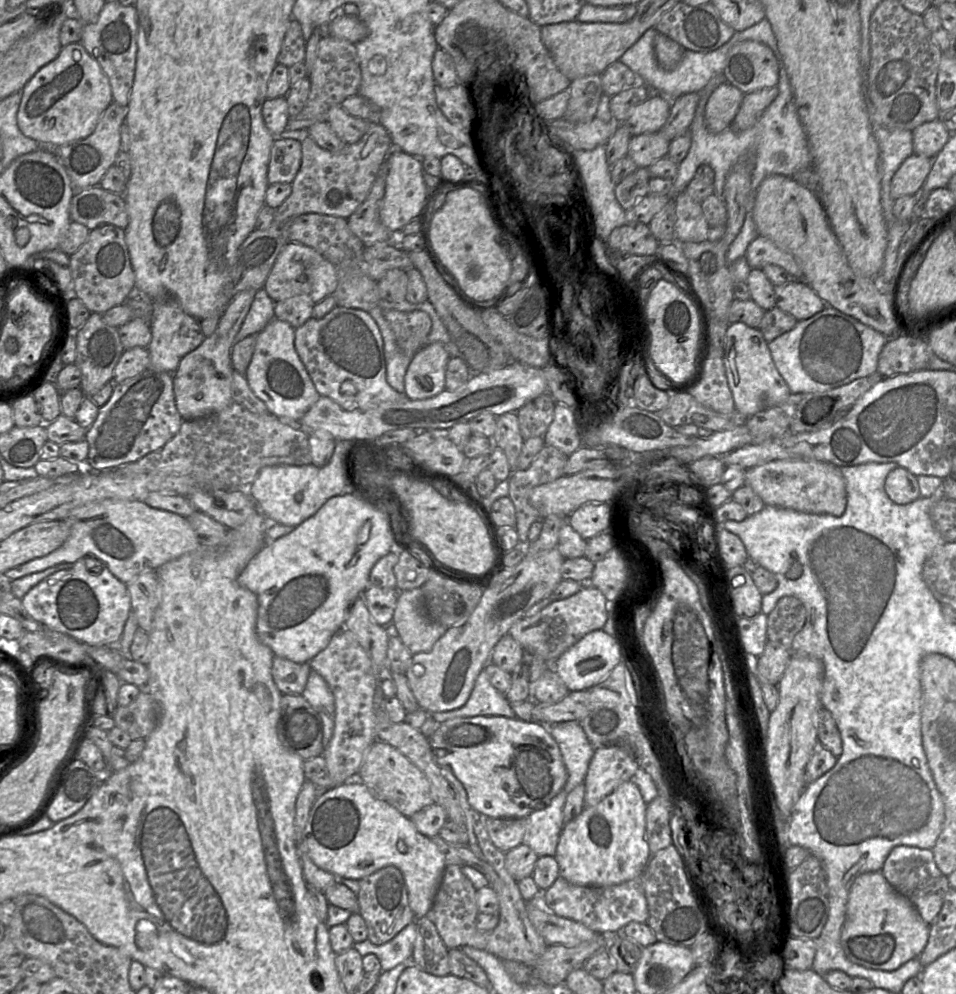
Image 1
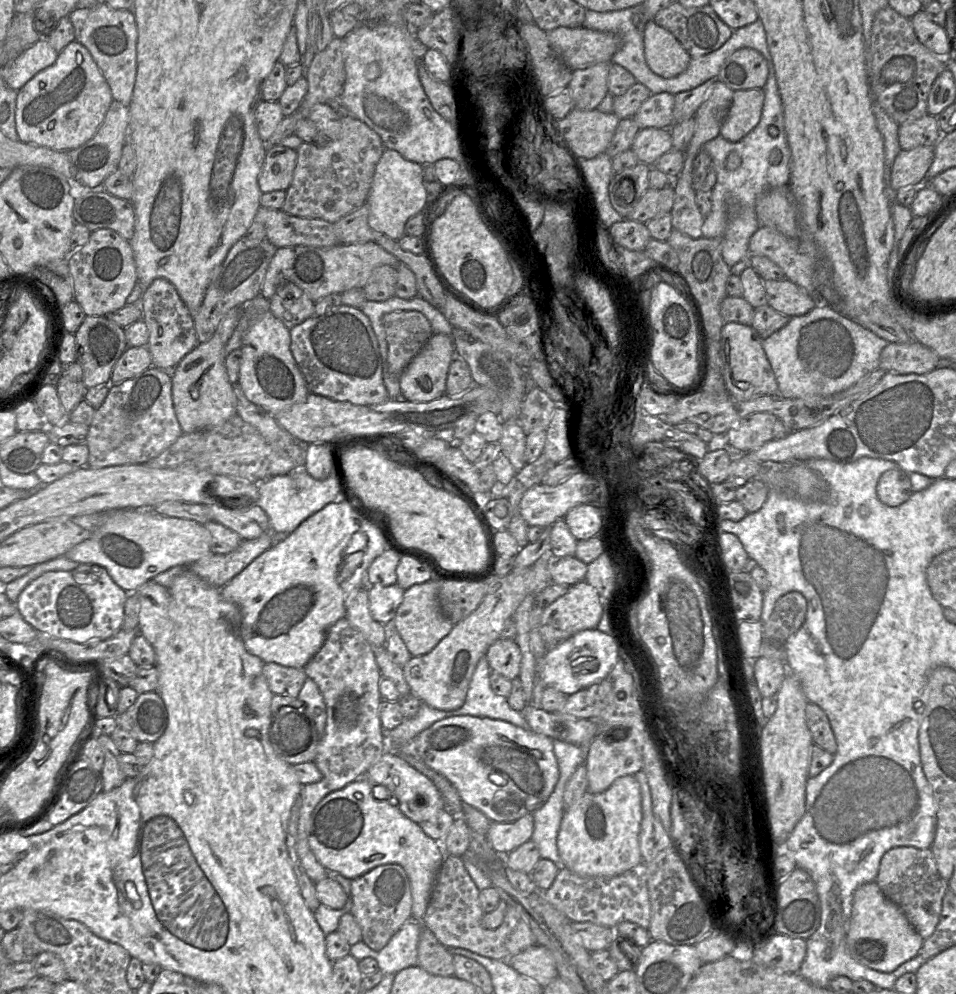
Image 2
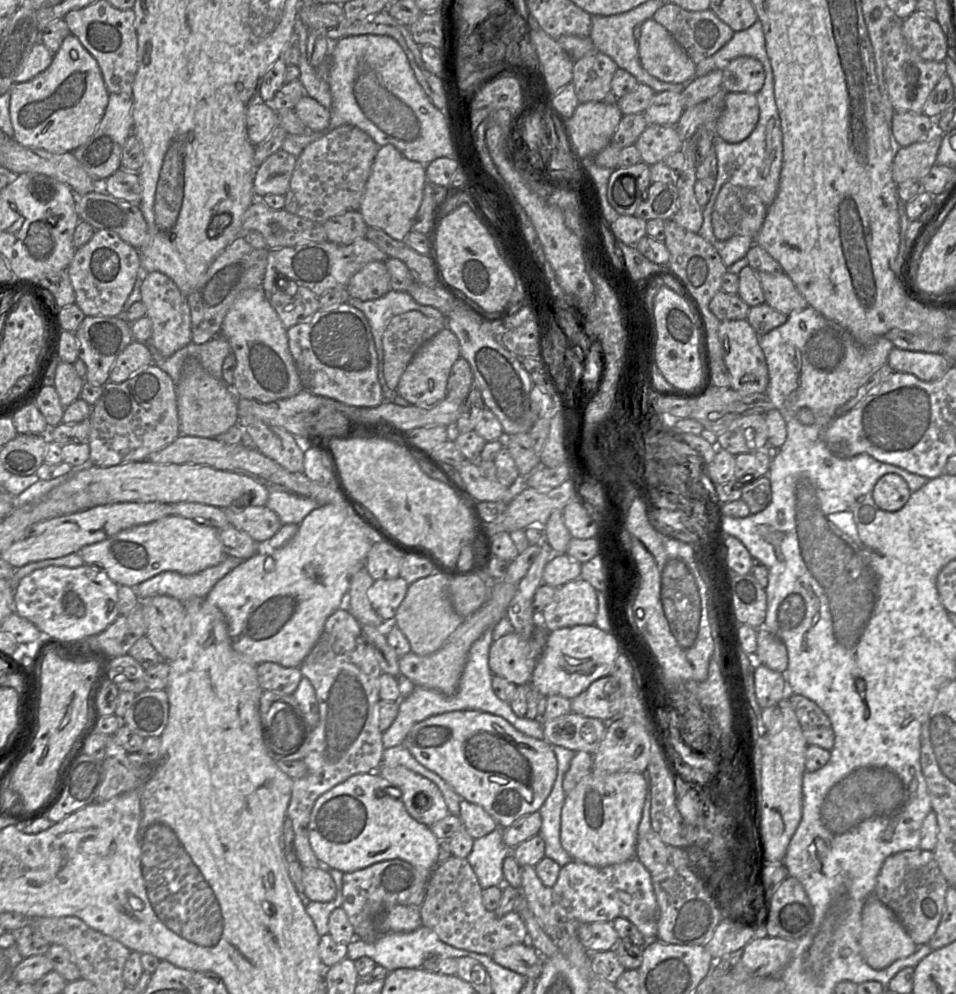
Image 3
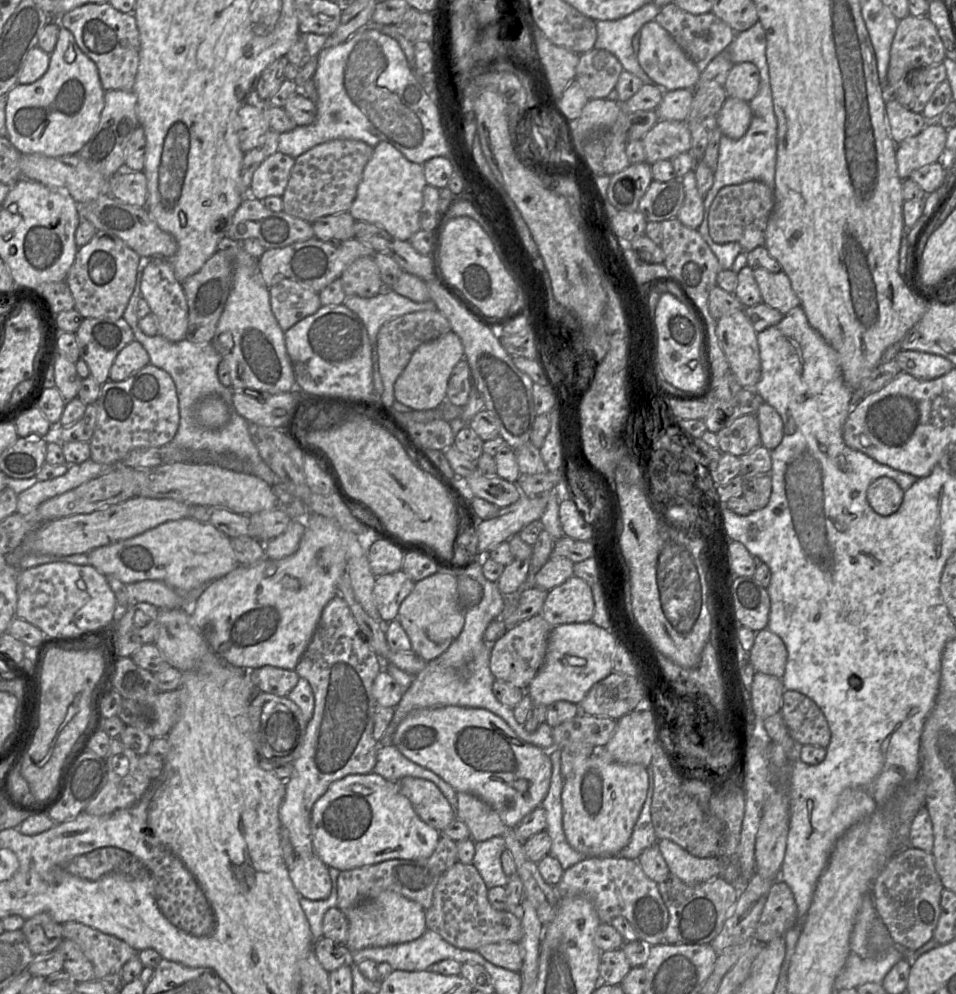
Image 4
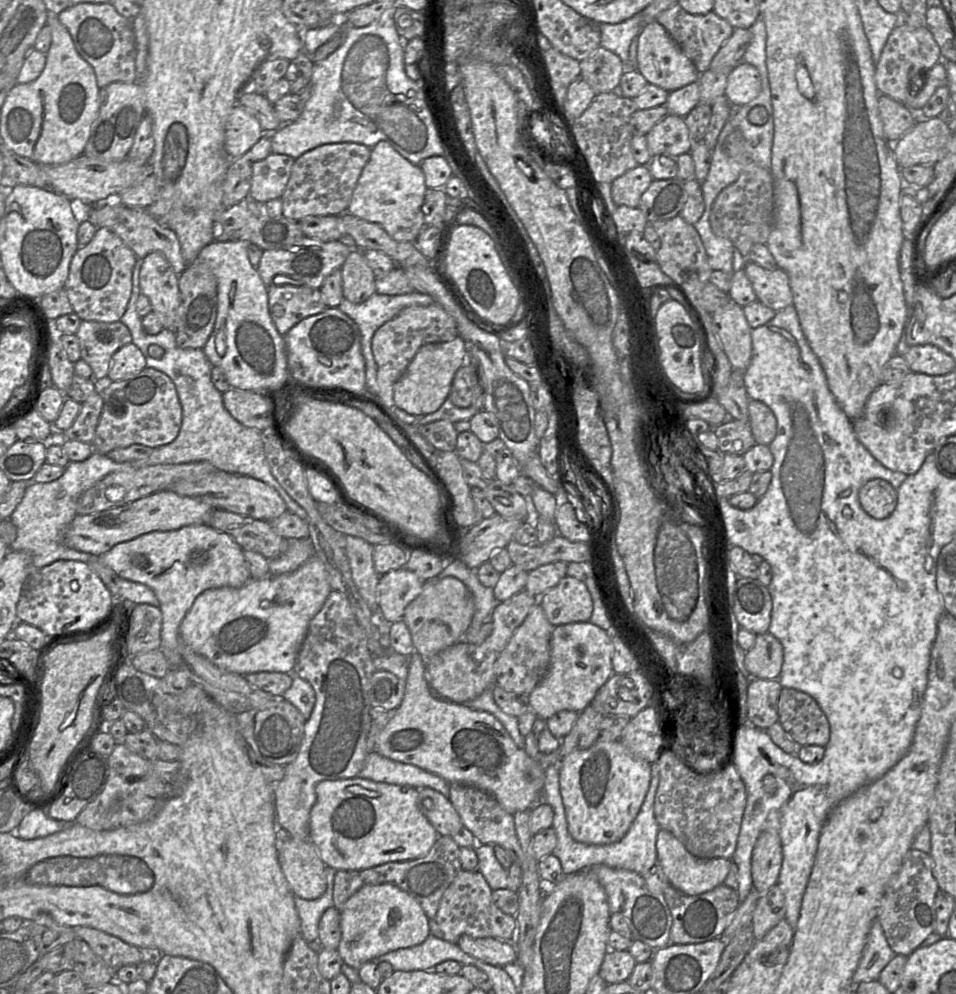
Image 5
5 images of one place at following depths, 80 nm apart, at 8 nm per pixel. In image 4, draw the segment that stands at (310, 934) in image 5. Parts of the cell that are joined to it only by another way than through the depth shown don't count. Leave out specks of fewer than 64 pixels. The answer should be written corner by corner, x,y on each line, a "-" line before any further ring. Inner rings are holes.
328,867
328,871
332,881
331,893
328,898
319,901
300,898
300,905
309,922
314,941
323,937
323,917
326,911
337,905
337,879
341,871
333,867

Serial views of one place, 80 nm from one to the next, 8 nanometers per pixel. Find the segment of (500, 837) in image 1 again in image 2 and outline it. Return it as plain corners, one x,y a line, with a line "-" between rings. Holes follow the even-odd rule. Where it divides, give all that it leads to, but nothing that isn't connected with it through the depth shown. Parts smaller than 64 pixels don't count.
526,814
514,822
492,822
486,837
500,855
507,855
531,839
534,829
532,814

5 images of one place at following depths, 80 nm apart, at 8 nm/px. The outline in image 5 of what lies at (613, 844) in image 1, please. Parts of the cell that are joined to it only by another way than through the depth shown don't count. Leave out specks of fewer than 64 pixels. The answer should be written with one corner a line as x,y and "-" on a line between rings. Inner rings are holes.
597,740
585,750
574,751
559,764
559,789
571,837
581,843
606,845
620,841
636,818
651,779
651,764
633,757
617,741

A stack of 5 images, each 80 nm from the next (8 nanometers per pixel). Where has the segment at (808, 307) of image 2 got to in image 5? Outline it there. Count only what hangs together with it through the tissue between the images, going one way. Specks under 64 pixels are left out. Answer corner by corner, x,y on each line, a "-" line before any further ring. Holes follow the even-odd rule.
747,261
743,269
752,284
757,301
775,311
793,304
789,277
784,270
768,270
751,261

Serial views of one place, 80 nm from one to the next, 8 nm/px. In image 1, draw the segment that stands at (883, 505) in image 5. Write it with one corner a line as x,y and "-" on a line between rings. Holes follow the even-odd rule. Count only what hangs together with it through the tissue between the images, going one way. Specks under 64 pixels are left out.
900,466
888,473
884,488
889,498
899,505
908,504
920,497
917,476

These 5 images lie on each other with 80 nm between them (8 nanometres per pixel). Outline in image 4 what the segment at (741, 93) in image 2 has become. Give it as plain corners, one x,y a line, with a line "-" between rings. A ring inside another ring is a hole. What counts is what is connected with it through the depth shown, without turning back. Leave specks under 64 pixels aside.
727,97
716,115
716,123
721,133
732,139
741,138
749,128
752,112
749,103

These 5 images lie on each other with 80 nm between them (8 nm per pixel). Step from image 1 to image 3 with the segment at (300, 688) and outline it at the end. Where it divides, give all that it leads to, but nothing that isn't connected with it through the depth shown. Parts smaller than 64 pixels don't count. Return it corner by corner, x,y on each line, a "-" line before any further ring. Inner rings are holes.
276,663
257,665
257,677
263,691
293,695
303,678
299,667
285,668

